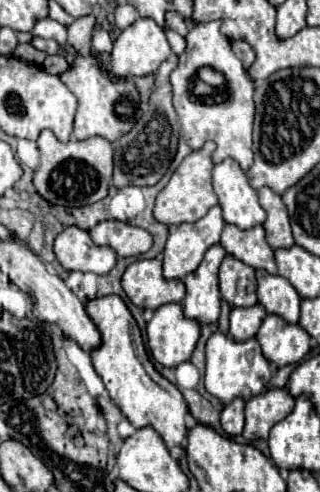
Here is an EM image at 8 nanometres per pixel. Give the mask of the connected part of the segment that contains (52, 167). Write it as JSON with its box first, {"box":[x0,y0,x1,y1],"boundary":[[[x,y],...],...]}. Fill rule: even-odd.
{"box":[33,131,113,207],"boundary":[[[41,131],[37,139],[37,147],[41,151],[41,167],[35,171],[33,183],[35,189],[53,205],[63,207],[81,207],[95,201],[101,201],[111,183],[113,173],[113,145],[103,137],[91,139],[71,139],[67,143],[59,141],[53,131]]]}

